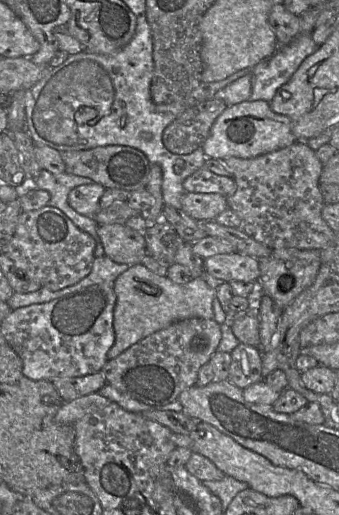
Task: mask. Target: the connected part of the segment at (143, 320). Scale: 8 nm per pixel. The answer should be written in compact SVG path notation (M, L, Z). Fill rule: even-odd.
M141 264L131 265L113 283L116 304L113 313L115 341L107 353L111 360L154 332L188 318L214 319L215 293L202 277L177 284L167 276L159 276Z

